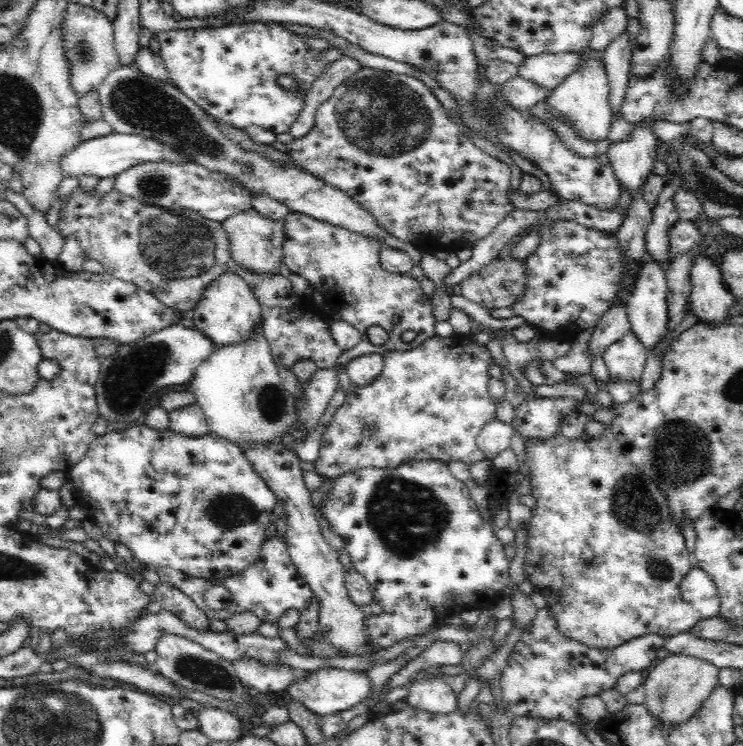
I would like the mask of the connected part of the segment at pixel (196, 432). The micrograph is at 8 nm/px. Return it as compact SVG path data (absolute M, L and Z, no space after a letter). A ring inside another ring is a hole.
M196 400L184 408L172 410L168 421L172 431L186 437L200 437L209 433L206 417Z

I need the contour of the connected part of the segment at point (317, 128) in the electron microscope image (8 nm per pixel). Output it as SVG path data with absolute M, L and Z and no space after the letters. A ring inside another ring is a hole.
M362 67L356 74L344 80L333 91L332 96L318 106L316 114L314 114L312 130L304 137L300 136L300 138L292 140L289 153L307 173L323 180L334 188L340 189L354 199L364 210L372 214L376 222L381 224L381 227L389 236L394 236L398 240L412 244L422 253L432 253L436 252L436 250L445 250L452 253L462 250L469 243L475 243L480 238L488 236L502 222L504 216L508 216L513 211L512 205L508 203L508 195L506 195L506 192L510 190L511 168L506 163L476 147L466 135L460 132L432 89L428 88L419 79L406 74Z

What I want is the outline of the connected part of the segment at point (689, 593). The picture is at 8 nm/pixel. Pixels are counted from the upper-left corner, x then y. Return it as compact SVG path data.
M694 566L679 587L684 602L692 605L701 618L718 615L720 597L714 581L704 570Z

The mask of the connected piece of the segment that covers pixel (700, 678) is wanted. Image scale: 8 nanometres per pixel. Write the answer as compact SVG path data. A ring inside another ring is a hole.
M670 655L650 670L643 683L648 713L664 725L677 727L694 718L718 680L719 668L708 661L684 655Z

